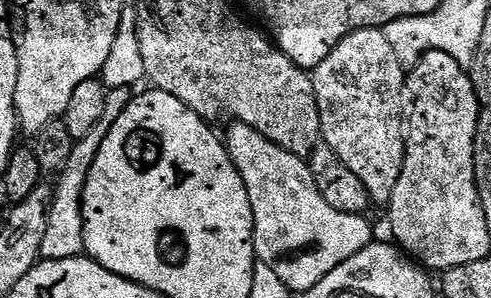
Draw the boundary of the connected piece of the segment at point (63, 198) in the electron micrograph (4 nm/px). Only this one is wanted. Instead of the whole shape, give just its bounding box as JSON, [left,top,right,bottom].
[46,87,134,261]

